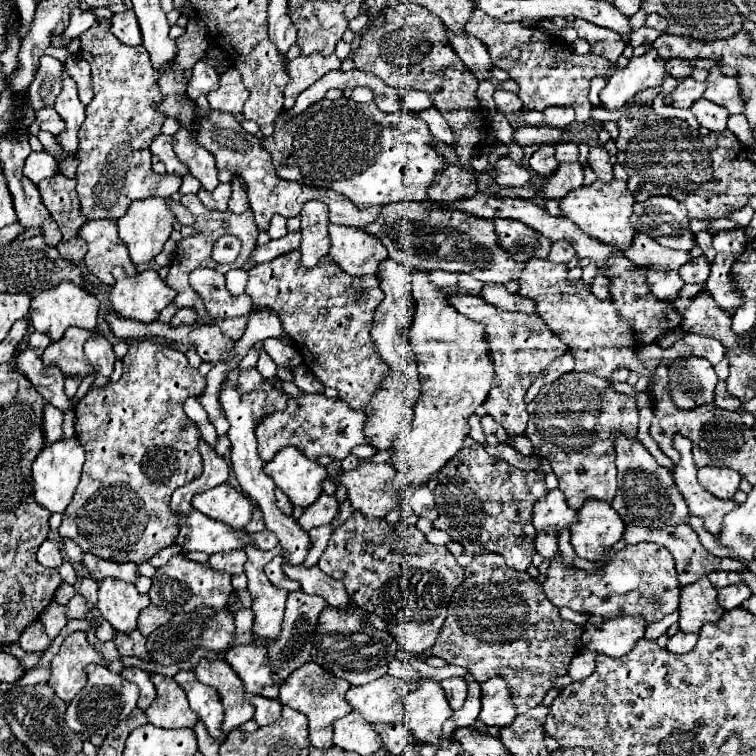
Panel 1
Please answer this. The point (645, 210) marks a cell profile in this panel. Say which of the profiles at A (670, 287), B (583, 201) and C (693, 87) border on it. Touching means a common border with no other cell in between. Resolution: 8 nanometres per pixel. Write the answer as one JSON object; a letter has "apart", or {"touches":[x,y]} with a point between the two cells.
{"A":"apart","B":{"touches":[629,218]},"C":"apart"}

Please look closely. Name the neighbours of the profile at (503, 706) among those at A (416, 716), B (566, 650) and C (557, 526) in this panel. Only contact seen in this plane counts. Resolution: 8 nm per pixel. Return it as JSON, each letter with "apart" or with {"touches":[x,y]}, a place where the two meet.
{"A":"apart","B":{"touches":[508,688]},"C":"apart"}

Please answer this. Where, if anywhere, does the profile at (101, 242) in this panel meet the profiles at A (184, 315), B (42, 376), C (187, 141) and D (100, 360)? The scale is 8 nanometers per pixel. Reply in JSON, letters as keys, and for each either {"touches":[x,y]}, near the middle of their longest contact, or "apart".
{"A":"apart","B":"apart","C":"apart","D":"apart"}

